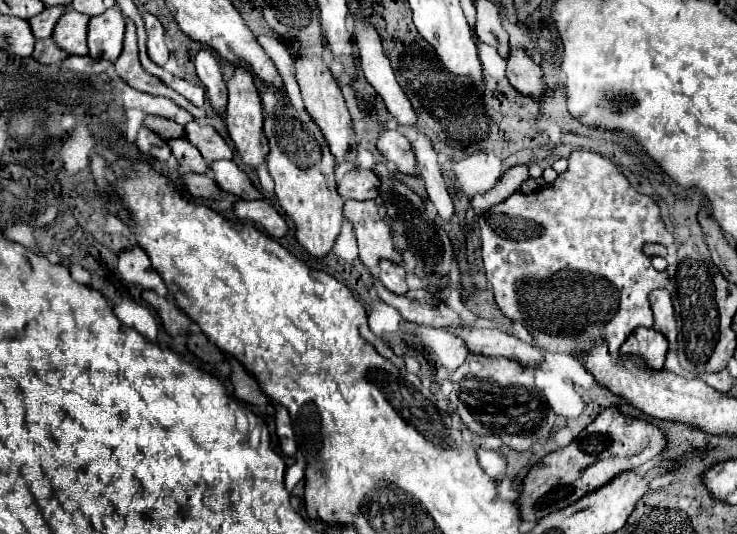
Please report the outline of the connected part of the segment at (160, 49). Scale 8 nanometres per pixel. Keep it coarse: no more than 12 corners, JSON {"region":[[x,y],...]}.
{"region":[[149,12],[143,14],[147,28],[149,58],[165,66],[169,48],[165,28]]}

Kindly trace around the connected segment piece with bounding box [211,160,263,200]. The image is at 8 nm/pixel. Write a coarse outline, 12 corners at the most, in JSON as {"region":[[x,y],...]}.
{"region":[[233,160],[211,164],[221,190],[243,200],[259,200],[249,176]]}

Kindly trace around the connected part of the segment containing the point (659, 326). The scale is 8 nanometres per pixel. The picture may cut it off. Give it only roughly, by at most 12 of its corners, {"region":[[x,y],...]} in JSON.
{"region":[[665,288],[649,296],[653,328],[663,332],[669,348],[677,348],[671,294]]}

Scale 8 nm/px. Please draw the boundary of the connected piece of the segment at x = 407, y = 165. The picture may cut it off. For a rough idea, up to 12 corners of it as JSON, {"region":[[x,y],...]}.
{"region":[[379,128],[377,150],[405,174],[417,174],[401,132]]}

